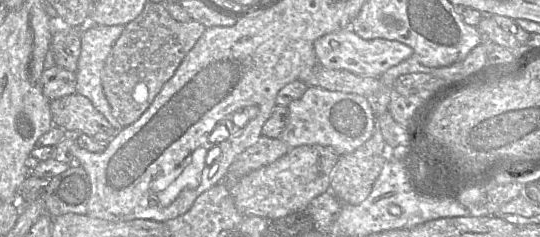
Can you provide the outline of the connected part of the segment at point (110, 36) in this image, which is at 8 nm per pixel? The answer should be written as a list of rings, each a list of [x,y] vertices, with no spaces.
[[[86,25],[81,30],[81,52],[76,71],[76,92],[88,98],[93,106],[116,129],[124,127],[114,118],[102,87],[102,72],[107,57],[125,26]]]

